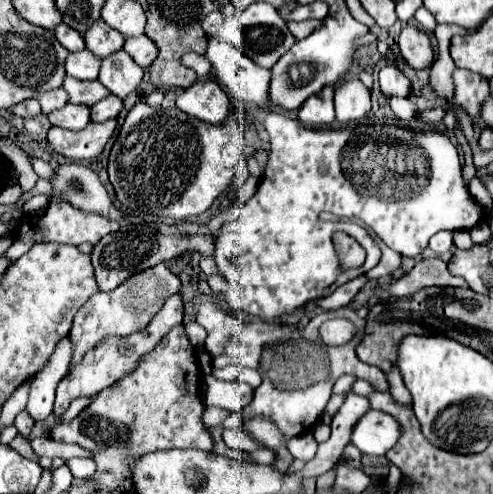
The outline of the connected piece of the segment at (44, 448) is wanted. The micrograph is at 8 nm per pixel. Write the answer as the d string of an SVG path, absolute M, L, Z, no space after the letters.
M38 437L30 441L32 449L36 455L40 457L62 457L62 459L72 459L72 457L90 457L90 451L84 451L78 445L64 445L64 443L56 443L50 437Z

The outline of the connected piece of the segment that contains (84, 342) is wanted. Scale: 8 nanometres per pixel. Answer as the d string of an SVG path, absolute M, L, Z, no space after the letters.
M156 265L152 269L146 269L142 273L132 275L128 281L118 285L112 291L98 291L84 303L84 307L76 313L74 327L70 331L70 341L72 341L72 359L70 359L70 369L74 369L82 357L94 349L104 337L126 337L136 331L144 331L146 325L152 321L152 317L162 309L166 299L180 289L180 279L168 271L166 265Z

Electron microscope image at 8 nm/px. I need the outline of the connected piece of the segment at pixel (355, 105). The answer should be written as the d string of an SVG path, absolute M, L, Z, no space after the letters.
M348 77L336 87L334 103L338 123L356 123L370 113L370 89L358 77Z

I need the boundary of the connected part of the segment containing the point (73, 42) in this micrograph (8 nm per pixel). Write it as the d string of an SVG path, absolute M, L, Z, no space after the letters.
M64 23L56 25L54 33L56 33L56 39L58 39L58 41L68 49L68 51L82 51L82 49L86 47L86 45L84 45L82 35L80 35L78 31L70 29L70 27L68 27L68 25L64 25Z

